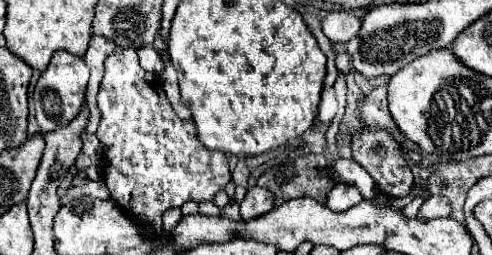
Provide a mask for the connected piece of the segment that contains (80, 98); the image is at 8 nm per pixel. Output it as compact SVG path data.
M59 50L53 54L49 68L41 74L35 92L33 92L33 102L35 102L35 116L37 122L41 126L41 132L51 132L57 130L61 126L67 126L73 118L77 118L77 114L83 108L85 102L85 90L87 90L87 82L89 82L89 70L87 64L83 62L83 58L73 56L65 50Z

